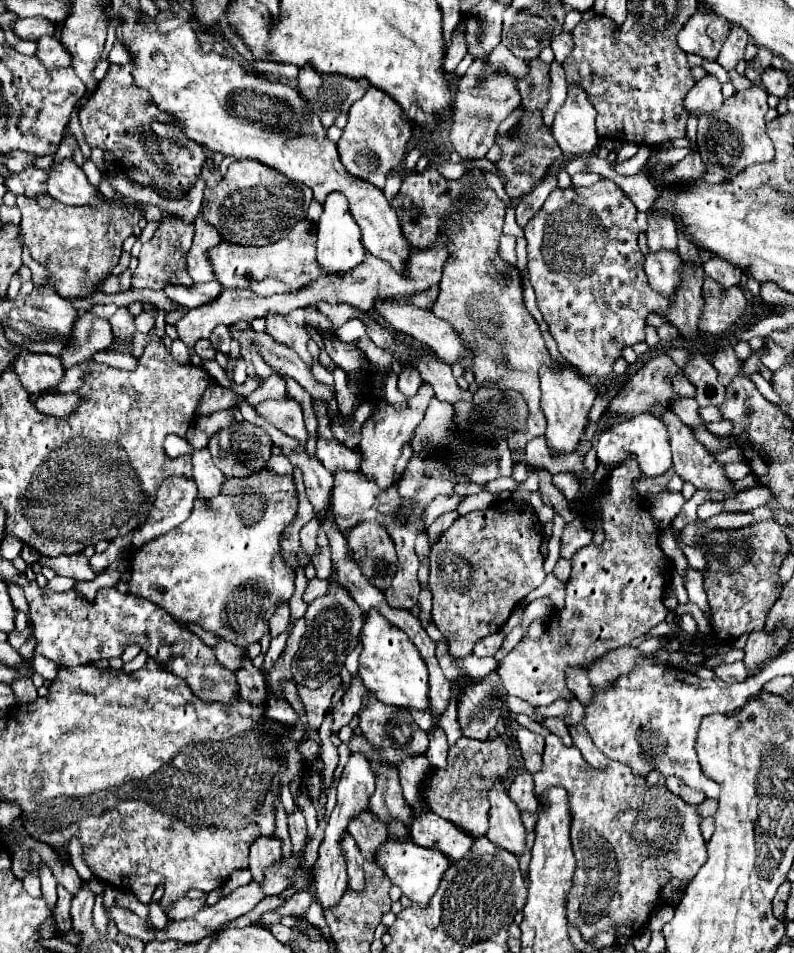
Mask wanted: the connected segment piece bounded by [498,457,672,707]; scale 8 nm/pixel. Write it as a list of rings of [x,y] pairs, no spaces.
[[[626,457],[626,459],[622,461],[622,465],[618,465],[616,469],[610,471],[608,481],[606,481],[606,491],[602,493],[604,543],[602,543],[602,547],[596,547],[594,543],[590,543],[590,545],[586,545],[586,547],[582,547],[582,549],[578,549],[578,551],[574,553],[574,557],[572,557],[572,573],[570,573],[570,579],[568,579],[568,583],[566,583],[566,599],[564,599],[564,605],[558,607],[558,609],[554,609],[552,617],[550,617],[548,623],[544,625],[544,633],[542,633],[538,639],[524,637],[524,639],[506,655],[506,659],[498,665],[498,673],[500,673],[502,681],[504,681],[506,693],[528,701],[532,707],[546,707],[546,705],[554,703],[556,699],[568,699],[568,701],[570,701],[570,699],[576,699],[576,695],[566,687],[566,669],[584,669],[584,671],[588,671],[588,667],[590,667],[596,659],[604,657],[608,651],[618,649],[618,647],[624,647],[624,645],[630,645],[632,639],[636,639],[636,637],[648,633],[652,627],[656,627],[658,623],[664,621],[664,617],[666,617],[666,605],[664,605],[662,599],[664,599],[664,591],[666,591],[664,585],[666,585],[668,569],[672,569],[672,563],[668,563],[670,559],[668,559],[668,555],[666,555],[666,553],[662,551],[662,547],[660,547],[660,527],[656,525],[656,521],[652,519],[652,515],[650,515],[650,511],[644,507],[644,503],[638,499],[638,491],[636,491],[636,487],[634,487],[638,479],[642,479],[642,477],[640,477],[640,469],[638,469],[638,465],[636,465],[636,457]]]

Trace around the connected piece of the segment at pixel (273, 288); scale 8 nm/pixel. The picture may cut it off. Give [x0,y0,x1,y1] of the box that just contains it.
[208,219,328,297]

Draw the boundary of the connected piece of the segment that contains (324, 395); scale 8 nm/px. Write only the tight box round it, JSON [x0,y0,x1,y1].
[232,329,336,403]

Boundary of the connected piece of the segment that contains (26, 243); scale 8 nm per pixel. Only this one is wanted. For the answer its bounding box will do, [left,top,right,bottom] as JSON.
[16,195,144,299]

